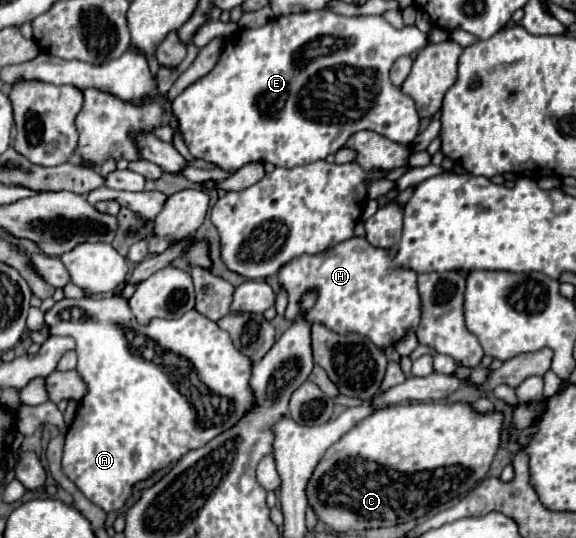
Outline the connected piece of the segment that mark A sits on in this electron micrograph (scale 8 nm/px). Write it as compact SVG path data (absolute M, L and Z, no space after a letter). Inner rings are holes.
M120 294L80 300L64 298L46 312L46 324L52 334L72 336L76 340L76 372L86 382L86 394L66 434L62 472L92 504L106 512L120 510L138 482L148 480L154 472L180 460L186 452L202 448L234 426L246 410L254 410L256 406L254 392L250 390L250 358L234 348L226 330L218 328L216 322L198 310L190 310L178 320L154 318L148 324L140 324L128 300ZM212 398L226 398L226 406L206 404Z

